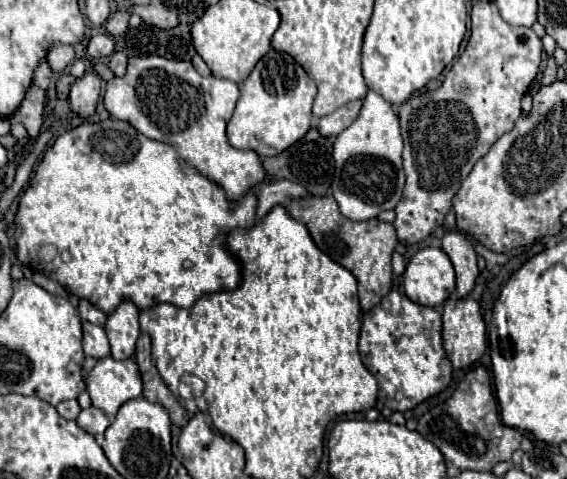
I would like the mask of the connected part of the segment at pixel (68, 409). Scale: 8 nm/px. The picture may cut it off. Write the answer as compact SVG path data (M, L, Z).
M63 400L57 404L57 412L65 418L65 420L75 420L77 414L81 412L79 402L77 400Z

